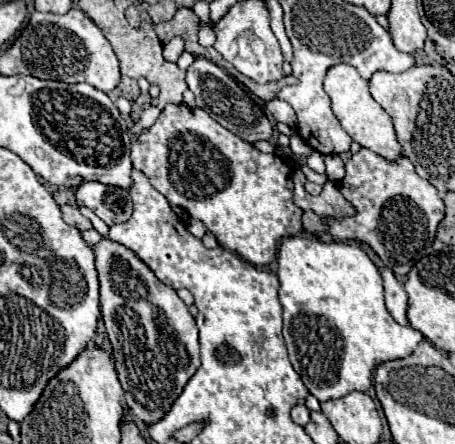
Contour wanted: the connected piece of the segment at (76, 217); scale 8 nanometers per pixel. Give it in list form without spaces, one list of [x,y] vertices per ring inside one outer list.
[[[62,204],[62,206],[60,206],[60,212],[62,212],[62,216],[64,216],[64,222],[66,222],[66,224],[72,224],[72,226],[74,226],[74,228],[78,228],[78,230],[90,230],[90,228],[92,228],[90,220],[88,220],[88,218],[84,218],[76,206]]]

